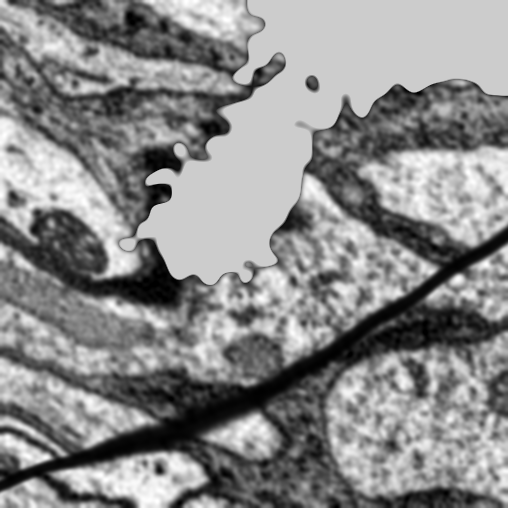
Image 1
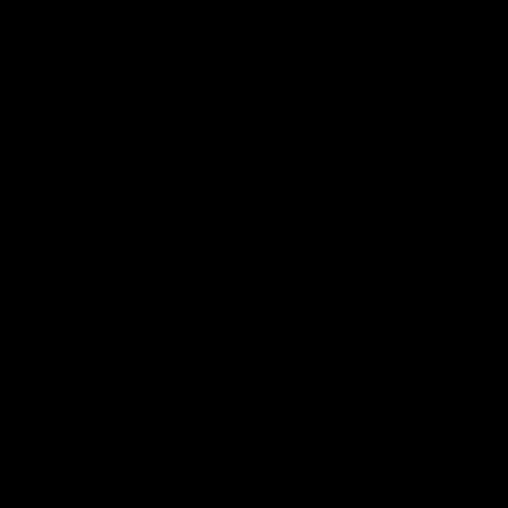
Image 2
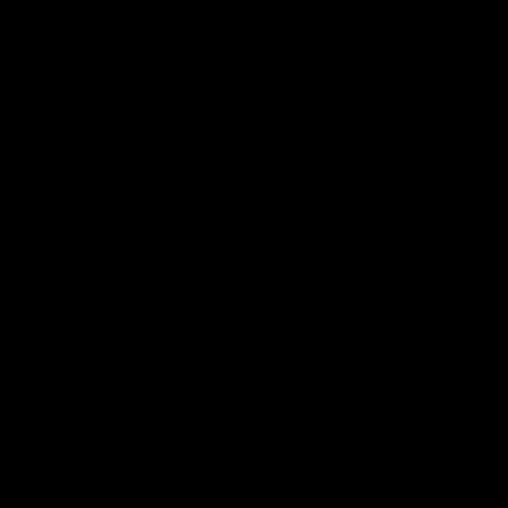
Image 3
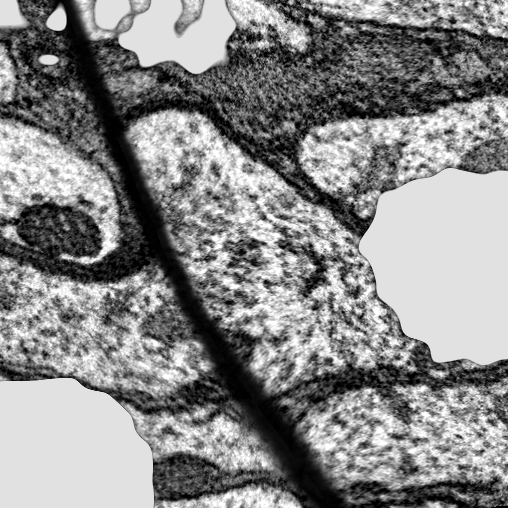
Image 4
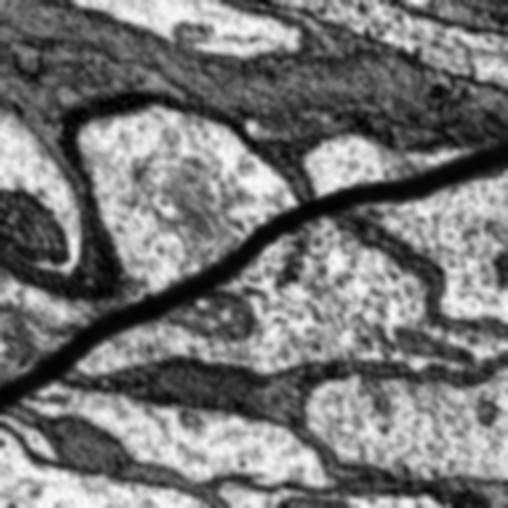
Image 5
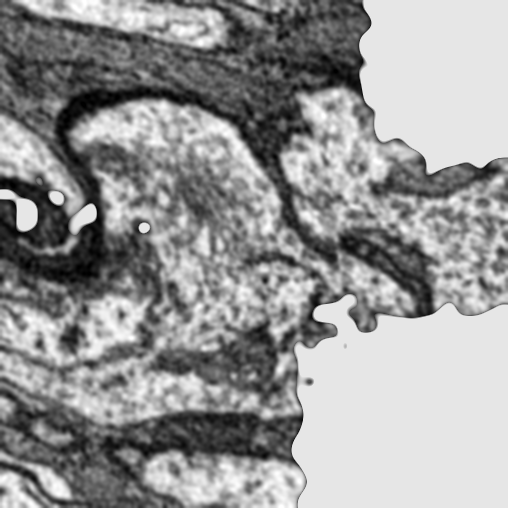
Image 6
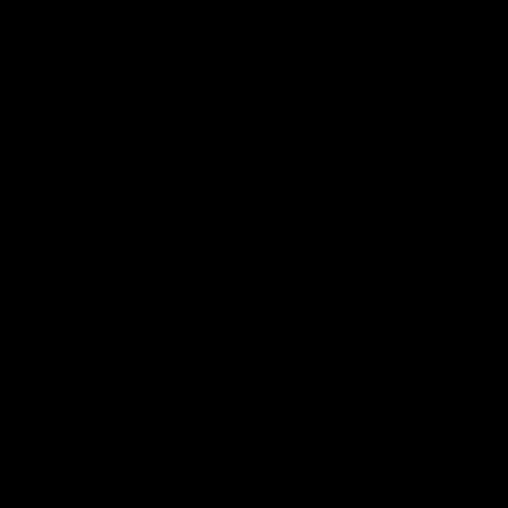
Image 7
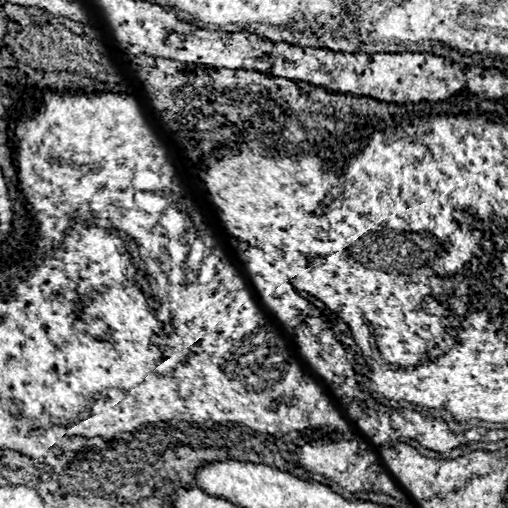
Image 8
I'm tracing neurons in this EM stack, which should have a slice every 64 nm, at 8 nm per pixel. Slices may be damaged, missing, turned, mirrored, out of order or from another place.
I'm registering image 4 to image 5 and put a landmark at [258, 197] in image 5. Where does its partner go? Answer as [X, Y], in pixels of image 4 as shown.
[240, 184]

